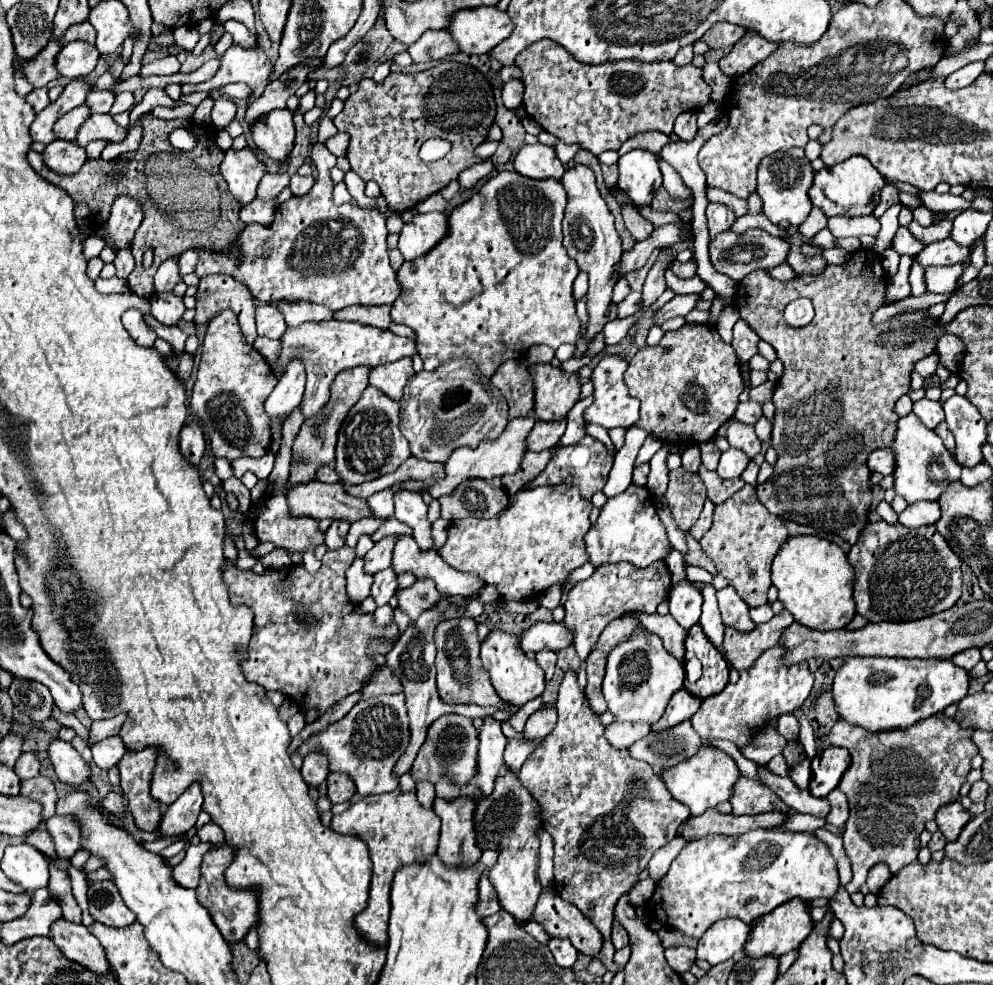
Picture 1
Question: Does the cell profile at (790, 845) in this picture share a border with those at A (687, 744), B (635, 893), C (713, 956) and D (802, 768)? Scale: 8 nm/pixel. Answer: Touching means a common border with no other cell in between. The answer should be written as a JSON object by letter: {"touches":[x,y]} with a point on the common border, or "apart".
{"A":"apart","B":{"touches":[651,895]},"C":{"touches":[724,919]},"D":"apart"}

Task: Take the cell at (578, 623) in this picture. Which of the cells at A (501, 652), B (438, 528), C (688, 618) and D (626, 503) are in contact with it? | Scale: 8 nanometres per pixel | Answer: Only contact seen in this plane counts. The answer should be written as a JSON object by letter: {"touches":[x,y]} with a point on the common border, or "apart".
{"A":"apart","B":"apart","C":{"touches":[669,591]},"D":{"touches":[630,562]}}

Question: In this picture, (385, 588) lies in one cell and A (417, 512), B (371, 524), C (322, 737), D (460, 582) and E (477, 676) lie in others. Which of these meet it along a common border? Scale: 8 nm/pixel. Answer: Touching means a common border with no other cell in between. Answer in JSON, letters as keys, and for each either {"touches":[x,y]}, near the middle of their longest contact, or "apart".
{"A":"apart","B":"apart","C":"apart","D":{"touches":[393,570]},"E":"apart"}

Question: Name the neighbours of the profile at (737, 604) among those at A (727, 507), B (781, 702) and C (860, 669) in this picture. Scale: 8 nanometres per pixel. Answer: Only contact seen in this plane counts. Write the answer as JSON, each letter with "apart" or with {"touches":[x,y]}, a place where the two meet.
{"A":{"touches":[739,595]},"B":"apart","C":"apart"}

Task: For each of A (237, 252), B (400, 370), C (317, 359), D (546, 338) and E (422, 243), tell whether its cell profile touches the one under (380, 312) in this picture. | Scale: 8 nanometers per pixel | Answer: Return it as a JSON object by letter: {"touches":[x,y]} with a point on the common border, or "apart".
{"A":{"touches":[362,304]},"B":"apart","C":{"touches":[360,322]},"D":{"touches":[390,313]},"E":"apart"}

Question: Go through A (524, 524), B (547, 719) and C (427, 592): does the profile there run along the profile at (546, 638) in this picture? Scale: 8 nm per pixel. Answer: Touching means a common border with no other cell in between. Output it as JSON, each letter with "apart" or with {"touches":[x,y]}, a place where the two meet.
{"A":"apart","B":"apart","C":"apart"}

